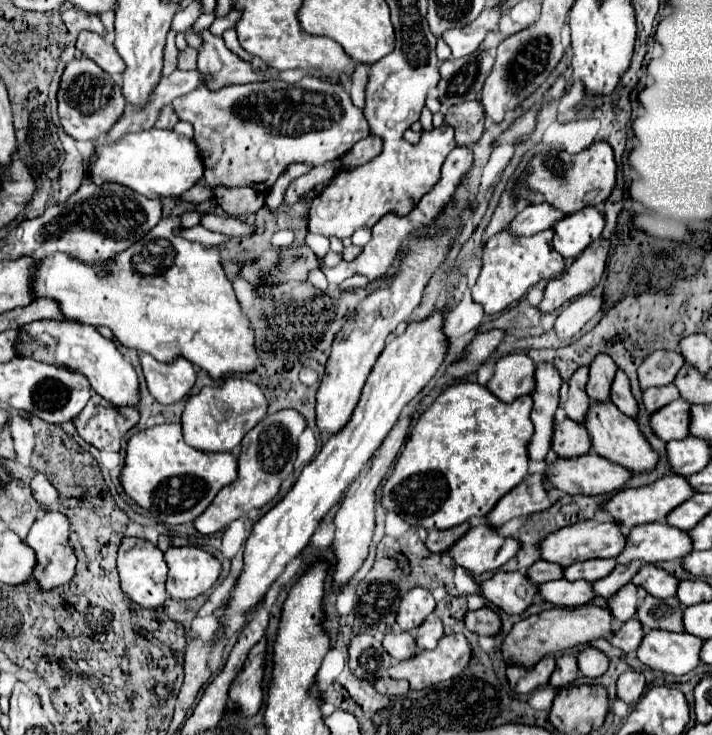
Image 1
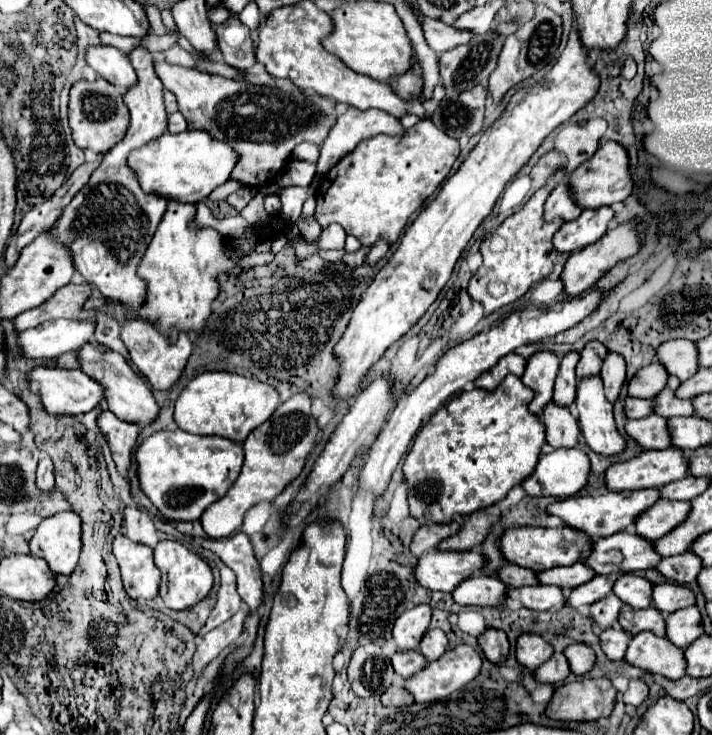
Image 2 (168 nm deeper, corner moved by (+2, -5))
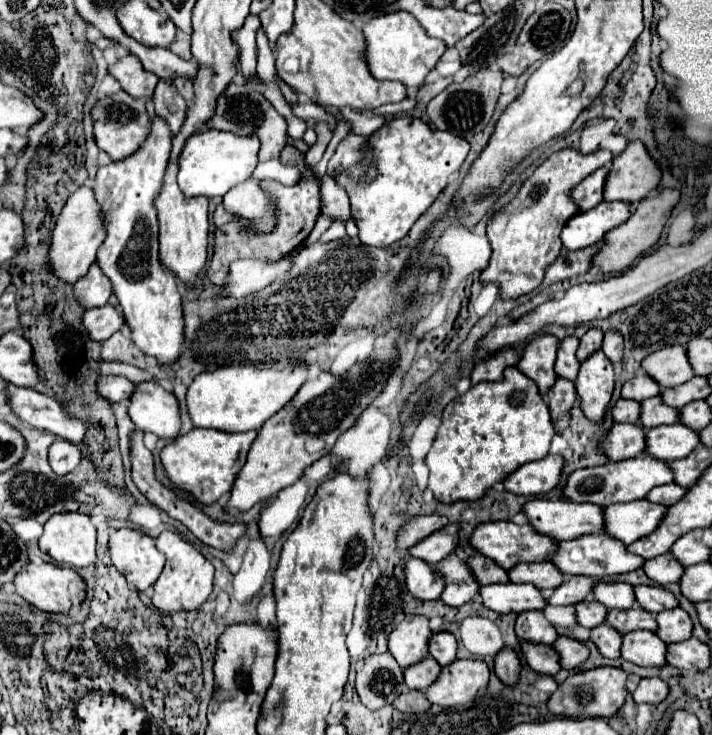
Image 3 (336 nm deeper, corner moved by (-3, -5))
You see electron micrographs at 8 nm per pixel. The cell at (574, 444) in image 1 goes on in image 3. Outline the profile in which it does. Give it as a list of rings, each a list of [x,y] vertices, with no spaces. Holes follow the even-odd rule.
[[[556,377],[556,383],[548,391],[548,407],[552,417],[558,417],[560,413],[570,411],[574,399],[576,399],[574,383],[564,377]]]

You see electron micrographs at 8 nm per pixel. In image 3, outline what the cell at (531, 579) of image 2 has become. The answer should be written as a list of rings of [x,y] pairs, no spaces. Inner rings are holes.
[[[480,553],[470,555],[464,559],[468,569],[472,571],[474,579],[480,585],[492,585],[492,583],[508,583],[510,579],[506,577],[506,571],[502,571],[502,567],[494,565],[494,561],[490,561],[488,557],[482,557]]]

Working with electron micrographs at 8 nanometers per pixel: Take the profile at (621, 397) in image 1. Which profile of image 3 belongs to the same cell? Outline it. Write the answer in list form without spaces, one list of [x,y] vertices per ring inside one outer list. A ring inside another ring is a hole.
[[[610,329],[604,333],[602,351],[606,353],[606,357],[610,357],[610,361],[614,365],[620,365],[620,361],[622,361],[622,335],[616,329]]]

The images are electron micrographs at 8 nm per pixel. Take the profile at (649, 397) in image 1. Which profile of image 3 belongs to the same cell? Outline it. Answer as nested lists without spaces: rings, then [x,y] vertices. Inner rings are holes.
[[[618,399],[610,413],[612,413],[612,419],[616,423],[636,423],[638,421],[638,409],[640,409],[640,403]]]

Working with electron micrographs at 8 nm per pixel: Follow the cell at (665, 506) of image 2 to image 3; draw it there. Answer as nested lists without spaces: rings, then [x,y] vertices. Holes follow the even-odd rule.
[[[640,499],[634,503],[608,505],[602,511],[606,535],[630,545],[630,541],[646,537],[646,533],[654,531],[654,525],[662,521],[662,513],[666,513],[666,507]]]

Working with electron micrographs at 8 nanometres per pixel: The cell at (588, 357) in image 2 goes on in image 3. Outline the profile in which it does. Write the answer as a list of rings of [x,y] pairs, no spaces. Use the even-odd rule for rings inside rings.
[[[598,327],[588,329],[588,331],[582,335],[582,339],[580,339],[580,347],[578,347],[578,351],[576,351],[578,361],[584,361],[588,355],[592,355],[596,349],[600,349],[600,345],[602,345],[602,337],[604,337],[602,329],[598,329]]]

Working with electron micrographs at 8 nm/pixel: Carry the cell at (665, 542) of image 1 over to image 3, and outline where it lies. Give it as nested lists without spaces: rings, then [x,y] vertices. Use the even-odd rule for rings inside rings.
[[[606,533],[582,535],[578,539],[570,539],[570,541],[558,541],[556,553],[550,557],[550,563],[554,563],[556,569],[564,575],[586,575],[592,579],[628,573],[628,571],[640,569],[644,565],[642,557],[634,557],[632,553],[626,553],[626,545],[622,545],[620,541],[614,541],[612,537],[606,537]]]

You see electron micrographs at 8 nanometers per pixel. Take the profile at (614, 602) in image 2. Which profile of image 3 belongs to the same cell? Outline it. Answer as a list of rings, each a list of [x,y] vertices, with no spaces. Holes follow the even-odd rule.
[[[592,597],[576,603],[574,607],[576,607],[578,625],[582,625],[586,629],[592,629],[592,627],[604,623],[604,619],[606,619],[606,607],[598,605],[598,601],[594,601]]]

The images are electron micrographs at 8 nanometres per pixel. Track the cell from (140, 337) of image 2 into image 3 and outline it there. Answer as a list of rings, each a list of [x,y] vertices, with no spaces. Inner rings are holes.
[[[152,117],[152,133],[148,135],[148,141],[144,141],[144,145],[128,159],[100,167],[94,179],[94,195],[104,209],[108,229],[108,237],[100,245],[96,261],[112,281],[126,325],[132,329],[132,341],[162,365],[176,361],[184,341],[182,299],[174,275],[160,263],[158,219],[154,209],[154,197],[158,197],[166,161],[170,157],[170,141],[172,133],[168,125],[162,125],[158,117]]]

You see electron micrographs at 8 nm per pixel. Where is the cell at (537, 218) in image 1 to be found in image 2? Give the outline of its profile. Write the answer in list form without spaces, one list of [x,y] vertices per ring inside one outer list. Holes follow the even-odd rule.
[[[567,181],[557,183],[549,199],[545,201],[545,221],[553,221],[557,217],[563,221],[573,221],[579,217],[579,213],[581,213],[581,207],[577,207],[575,201],[571,199]]]

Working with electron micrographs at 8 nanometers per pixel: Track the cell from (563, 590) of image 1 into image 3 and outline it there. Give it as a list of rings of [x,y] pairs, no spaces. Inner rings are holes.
[[[504,583],[504,585],[486,585],[480,587],[478,595],[482,597],[482,605],[496,613],[520,613],[528,609],[544,609],[546,599],[534,585],[518,585],[518,583]]]

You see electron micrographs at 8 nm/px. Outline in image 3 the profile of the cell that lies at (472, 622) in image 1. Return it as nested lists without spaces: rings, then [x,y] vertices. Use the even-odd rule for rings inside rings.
[[[502,649],[502,653],[498,653],[496,657],[496,677],[504,683],[504,685],[516,685],[520,679],[520,659],[512,649]]]

